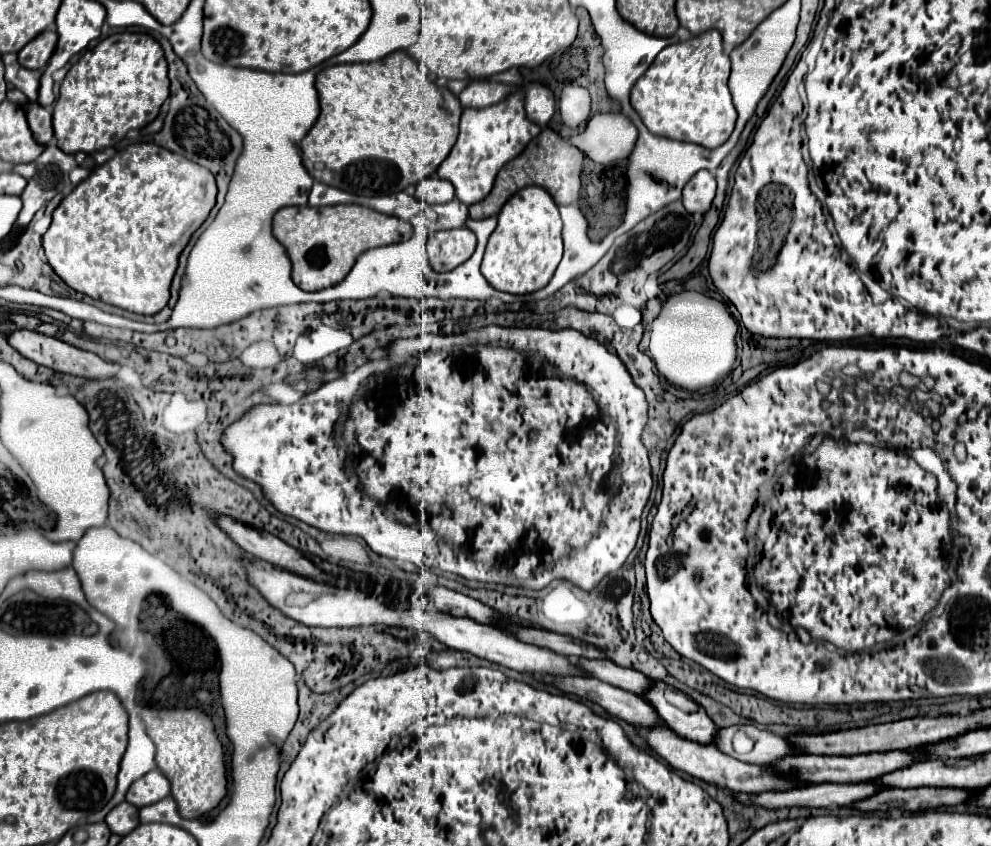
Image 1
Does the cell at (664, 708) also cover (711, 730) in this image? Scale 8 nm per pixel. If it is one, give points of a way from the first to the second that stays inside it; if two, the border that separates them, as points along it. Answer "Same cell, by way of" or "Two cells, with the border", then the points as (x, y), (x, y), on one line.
Same cell, by way of (687, 730)

